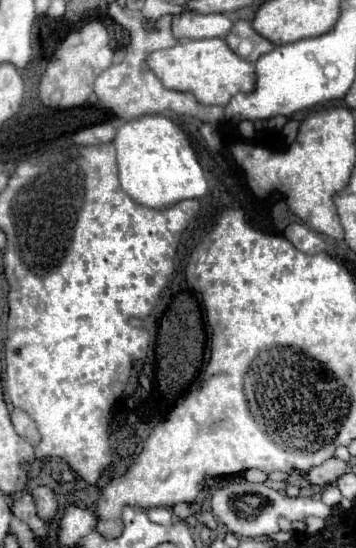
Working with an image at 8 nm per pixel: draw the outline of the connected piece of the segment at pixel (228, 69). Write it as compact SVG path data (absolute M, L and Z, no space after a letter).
M200 39L180 41L170 49L156 51L148 57L146 67L152 69L168 89L188 91L202 105L224 107L236 93L252 93L256 87L254 63L238 57L224 39Z

